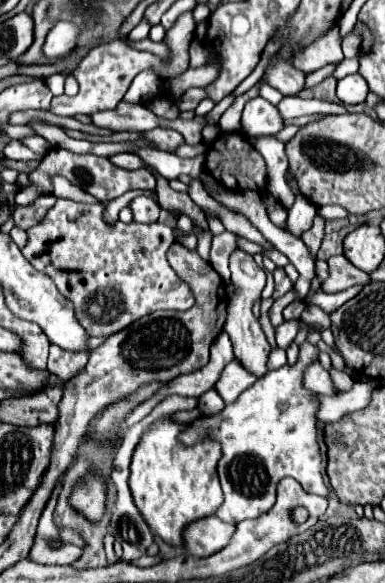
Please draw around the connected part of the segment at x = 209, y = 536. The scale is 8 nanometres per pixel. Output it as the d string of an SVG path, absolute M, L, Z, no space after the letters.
M206 517L186 527L184 531L184 549L192 557L210 557L212 553L224 549L232 539L236 527L220 521L218 517Z

